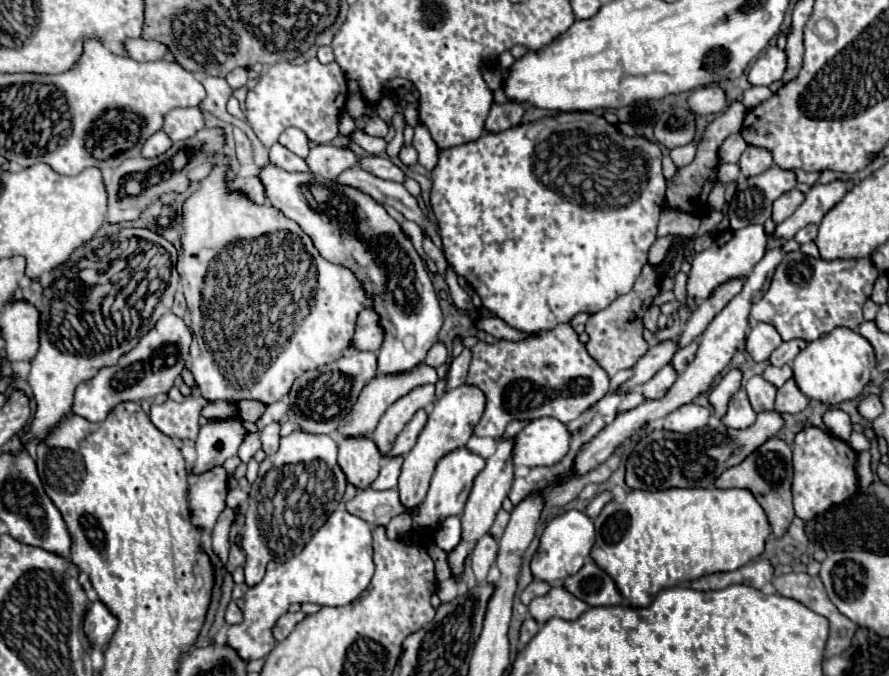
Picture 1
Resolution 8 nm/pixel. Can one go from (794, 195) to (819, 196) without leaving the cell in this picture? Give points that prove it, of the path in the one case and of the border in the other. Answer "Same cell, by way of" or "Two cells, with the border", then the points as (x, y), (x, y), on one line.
Two cells, with the border (776, 223), (783, 222), (783, 220), (789, 218), (805, 201), (806, 195)

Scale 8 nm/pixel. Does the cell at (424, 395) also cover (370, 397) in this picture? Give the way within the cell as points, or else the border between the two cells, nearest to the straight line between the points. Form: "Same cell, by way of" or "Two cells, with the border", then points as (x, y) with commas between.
Two cells, with the border (370, 437), (377, 424), (379, 424), (379, 420), (391, 404), (394, 404), (399, 398), (409, 394), (411, 390), (419, 386), (437, 385)

